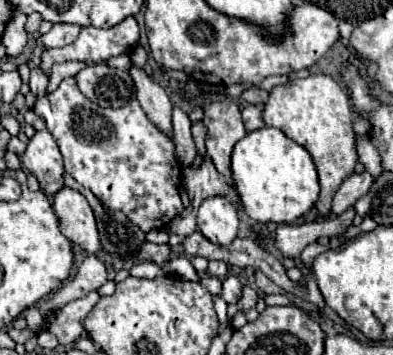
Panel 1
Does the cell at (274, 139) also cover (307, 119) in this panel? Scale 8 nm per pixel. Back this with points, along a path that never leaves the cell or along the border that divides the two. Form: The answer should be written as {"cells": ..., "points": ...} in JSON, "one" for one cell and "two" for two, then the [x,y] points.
{"cells":"two","points":[[265,126],[279,128],[288,138],[301,144],[310,153],[318,173],[321,188],[314,209]]}

